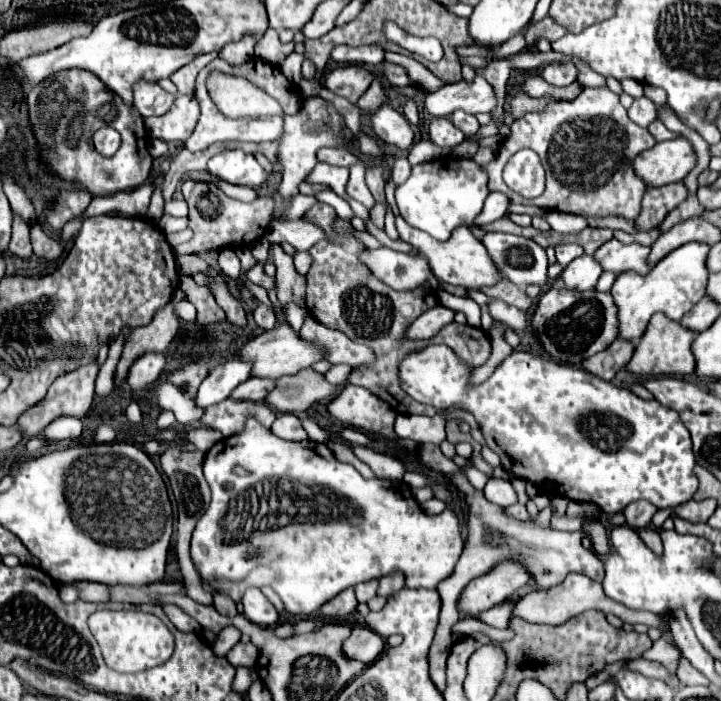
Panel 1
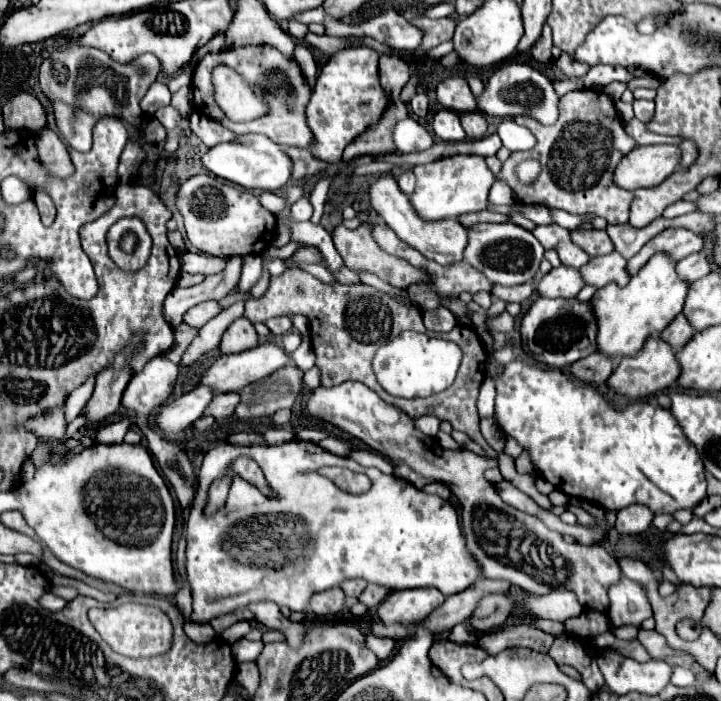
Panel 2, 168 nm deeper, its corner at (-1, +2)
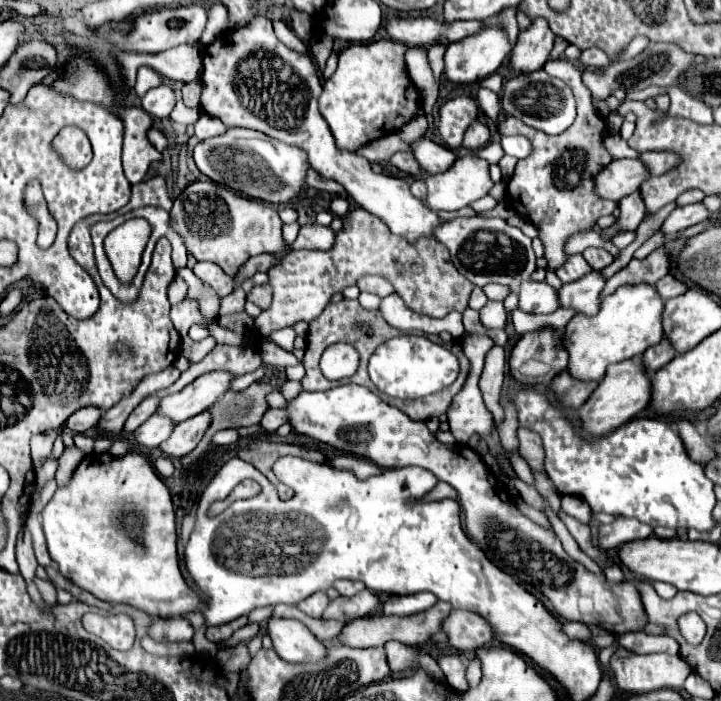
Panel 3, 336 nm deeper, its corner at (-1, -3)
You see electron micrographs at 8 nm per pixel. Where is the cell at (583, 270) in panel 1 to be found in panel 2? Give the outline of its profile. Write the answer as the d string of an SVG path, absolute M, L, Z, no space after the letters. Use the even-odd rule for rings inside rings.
M559 266L543 276L543 280L537 284L537 292L539 296L547 298L575 298L583 286L583 276L577 268Z

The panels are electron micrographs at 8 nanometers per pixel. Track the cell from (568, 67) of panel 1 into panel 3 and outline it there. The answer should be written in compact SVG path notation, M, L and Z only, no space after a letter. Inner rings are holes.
M591 47L591 49L585 49L585 51L581 53L579 63L581 63L583 67L587 67L587 65L607 65L607 63L609 63L609 57L607 57L607 53L605 53L603 49Z

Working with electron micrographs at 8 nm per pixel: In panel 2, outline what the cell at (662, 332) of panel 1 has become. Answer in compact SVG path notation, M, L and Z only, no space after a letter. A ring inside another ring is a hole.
M649 336L645 340L643 348L635 356L623 356L621 358L619 366L613 370L607 384L613 392L623 394L629 400L641 400L649 394L655 394L655 392L661 392L661 390L673 386L679 376L681 376L681 364L675 356L673 346L663 342L663 338L659 338L659 336Z

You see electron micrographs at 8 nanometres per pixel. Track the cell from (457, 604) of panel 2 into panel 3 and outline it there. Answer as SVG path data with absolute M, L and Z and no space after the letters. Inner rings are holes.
M437 601L431 609L427 609L425 613L415 613L415 615L407 615L407 617L385 617L383 613L377 615L367 615L361 619L355 619L351 623L347 623L341 633L337 635L337 641L341 645L353 647L353 649L363 649L363 647L379 647L385 645L387 641L399 641L405 645L423 645L429 641L431 633L441 631L441 621L449 615L451 605L447 605L445 601Z

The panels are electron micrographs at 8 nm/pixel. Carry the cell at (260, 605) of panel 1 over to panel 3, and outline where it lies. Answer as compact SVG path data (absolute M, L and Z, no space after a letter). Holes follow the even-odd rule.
M271 617L269 635L275 651L287 663L315 663L323 661L327 655L325 643L321 643L301 621Z

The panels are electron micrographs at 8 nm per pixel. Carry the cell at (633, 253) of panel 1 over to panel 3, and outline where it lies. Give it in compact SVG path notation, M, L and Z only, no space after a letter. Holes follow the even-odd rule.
M593 271L573 283L565 283L559 289L559 305L565 309L573 309L575 313L583 313L593 317L599 311L599 293L605 285L605 279Z

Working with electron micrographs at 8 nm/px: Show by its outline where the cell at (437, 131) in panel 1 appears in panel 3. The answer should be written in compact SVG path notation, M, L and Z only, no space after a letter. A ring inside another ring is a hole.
M467 95L449 99L441 107L441 121L439 121L437 129L443 137L443 141L447 143L447 147L451 147L451 149L461 147L463 133L477 119L477 113L479 113L477 101Z

